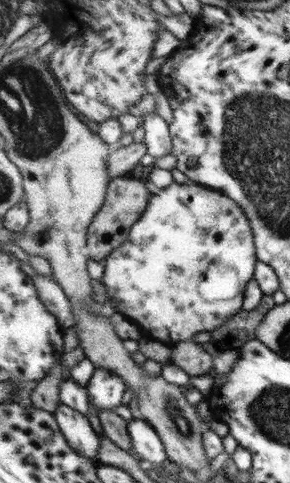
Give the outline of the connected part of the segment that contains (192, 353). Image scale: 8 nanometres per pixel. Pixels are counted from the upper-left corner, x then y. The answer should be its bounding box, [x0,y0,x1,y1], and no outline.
[173,340,215,376]

